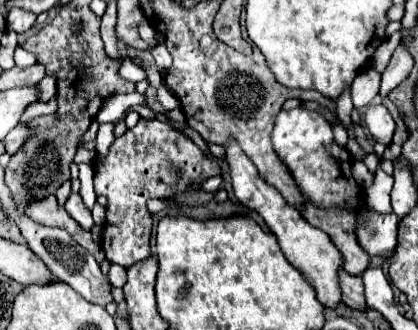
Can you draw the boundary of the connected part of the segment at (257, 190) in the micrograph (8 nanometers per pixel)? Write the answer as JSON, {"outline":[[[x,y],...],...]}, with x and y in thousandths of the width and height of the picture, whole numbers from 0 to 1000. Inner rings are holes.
{"outline":[[[545,415],[536,433],[541,458],[541,494],[550,506],[550,536],[555,536],[555,573],[565,603],[598,639],[612,639],[641,682],[641,694],[665,718],[665,742],[684,785],[727,833],[727,845],[742,852],[742,864],[756,876],[756,894],[775,930],[799,930],[813,912],[813,876],[809,876],[809,845],[804,845],[804,815],[818,803],[818,779],[809,755],[789,736],[789,718],[775,712],[770,694],[742,682],[713,633],[689,621],[689,609],[675,597],[675,585],[651,567],[636,542],[622,536],[612,500],[584,470],[574,452],[569,427]]]}

